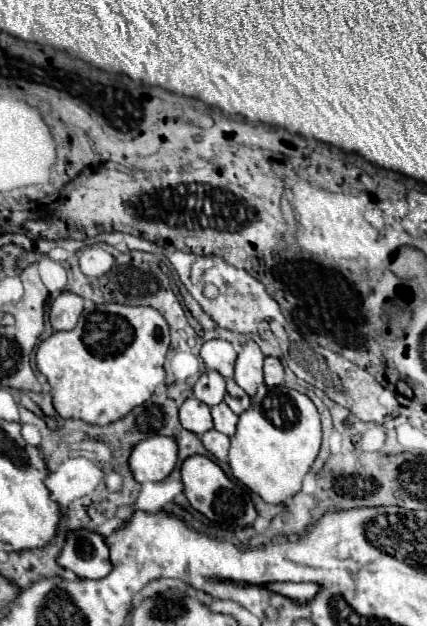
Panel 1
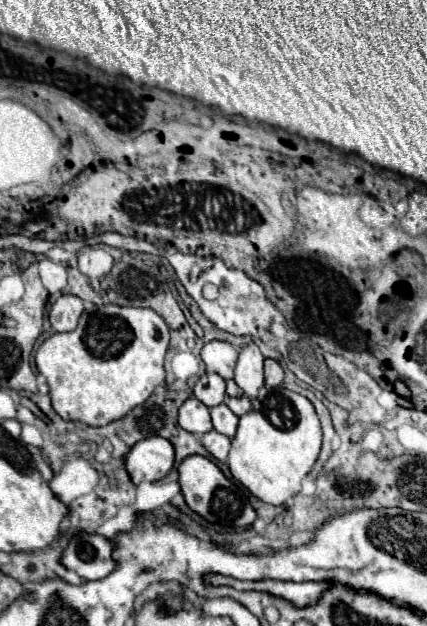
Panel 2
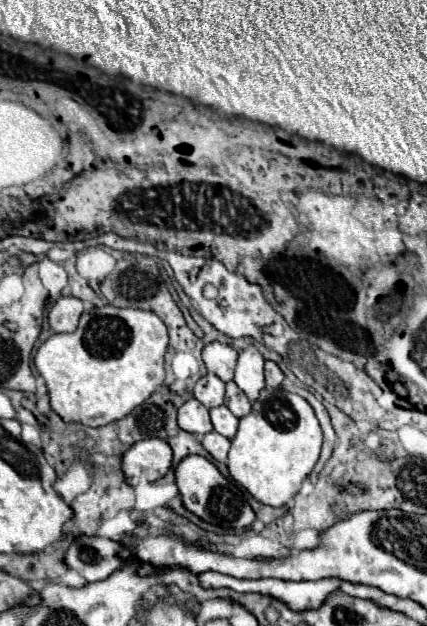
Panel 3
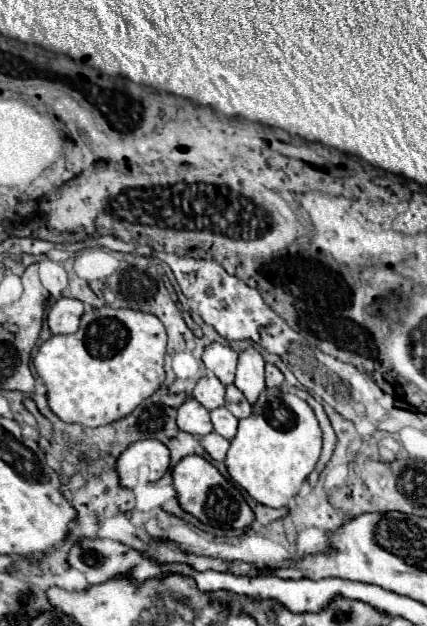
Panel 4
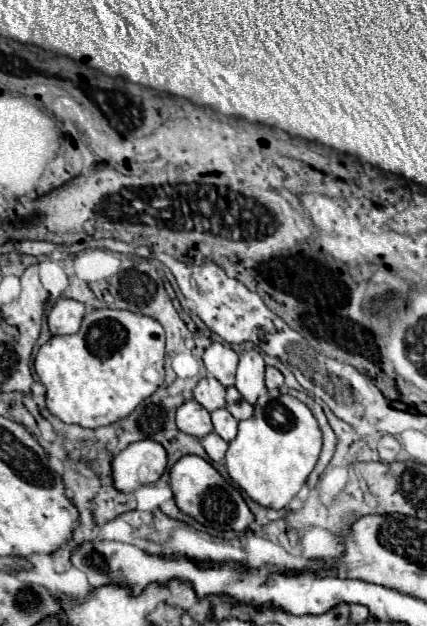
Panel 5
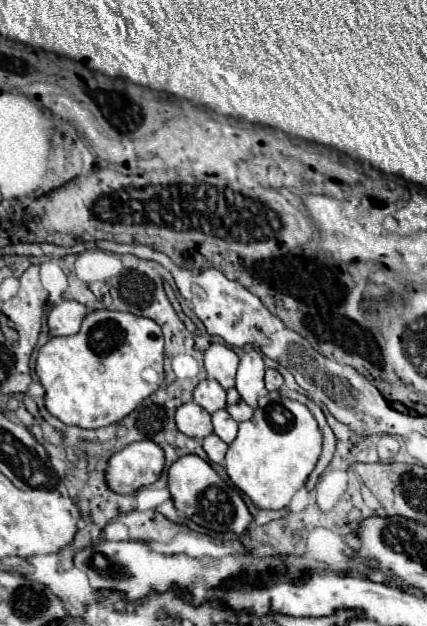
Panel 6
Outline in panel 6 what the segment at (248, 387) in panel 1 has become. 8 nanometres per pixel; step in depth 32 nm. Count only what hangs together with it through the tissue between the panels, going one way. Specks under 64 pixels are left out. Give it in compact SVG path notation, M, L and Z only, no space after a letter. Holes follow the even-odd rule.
M250 350L240 358L236 390L240 392L242 400L252 408L258 408L258 398L268 394L264 388L264 370L266 368L264 368L260 352Z

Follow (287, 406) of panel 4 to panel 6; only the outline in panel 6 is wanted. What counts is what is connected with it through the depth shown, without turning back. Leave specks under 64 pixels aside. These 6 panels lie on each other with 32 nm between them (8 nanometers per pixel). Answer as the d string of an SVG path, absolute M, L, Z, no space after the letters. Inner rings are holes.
M262 398L252 420L240 422L236 440L226 454L226 472L230 480L260 510L282 510L292 496L304 488L322 450L322 434L310 410L288 398Z

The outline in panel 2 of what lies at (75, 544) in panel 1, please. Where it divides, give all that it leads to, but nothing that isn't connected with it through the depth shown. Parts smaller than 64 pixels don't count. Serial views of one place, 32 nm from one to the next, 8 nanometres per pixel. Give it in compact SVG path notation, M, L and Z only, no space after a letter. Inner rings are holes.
M80 532L70 540L68 548L64 550L62 564L78 572L84 580L102 580L116 568L112 552L114 552L112 540Z

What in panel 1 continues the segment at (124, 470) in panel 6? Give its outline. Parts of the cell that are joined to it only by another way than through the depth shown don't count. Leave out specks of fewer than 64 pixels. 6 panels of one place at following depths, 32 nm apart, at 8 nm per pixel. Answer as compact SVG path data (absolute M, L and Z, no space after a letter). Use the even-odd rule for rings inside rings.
M150 436L132 450L128 464L136 482L160 482L176 466L176 442L166 436Z

